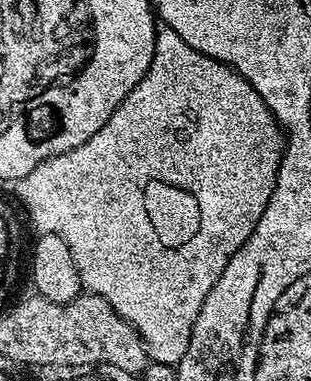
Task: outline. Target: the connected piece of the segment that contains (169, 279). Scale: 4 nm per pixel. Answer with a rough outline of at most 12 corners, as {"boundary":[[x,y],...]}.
{"boundary":[[158,27],[83,146],[16,181],[82,289],[177,365],[283,129]]}

